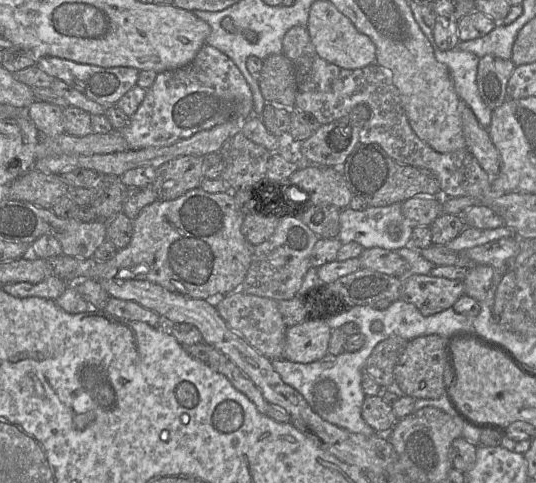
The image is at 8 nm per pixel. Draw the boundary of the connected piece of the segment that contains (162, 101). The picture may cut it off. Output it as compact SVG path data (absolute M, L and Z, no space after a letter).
M206 43L190 63L157 73L154 83L146 90L139 108L130 117L129 124L118 131L128 142L130 150L164 147L228 121L247 120L252 114L253 97L246 79L228 56Z

